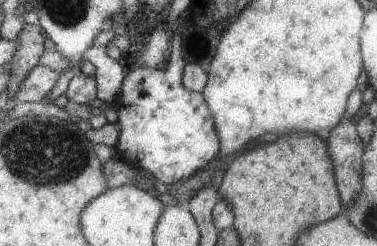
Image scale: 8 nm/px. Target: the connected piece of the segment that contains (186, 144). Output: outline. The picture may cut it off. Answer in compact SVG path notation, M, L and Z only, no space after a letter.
M180 32L174 34L171 48L170 58L164 70L152 67L131 67L116 101L121 132L116 146L118 154L130 159L138 169L148 171L157 182L165 184L190 178L198 170L202 170L208 162L216 159L221 154L222 148L215 116L212 114L204 93L191 91L184 86L183 74L187 62L182 58L182 36L180 36Z

